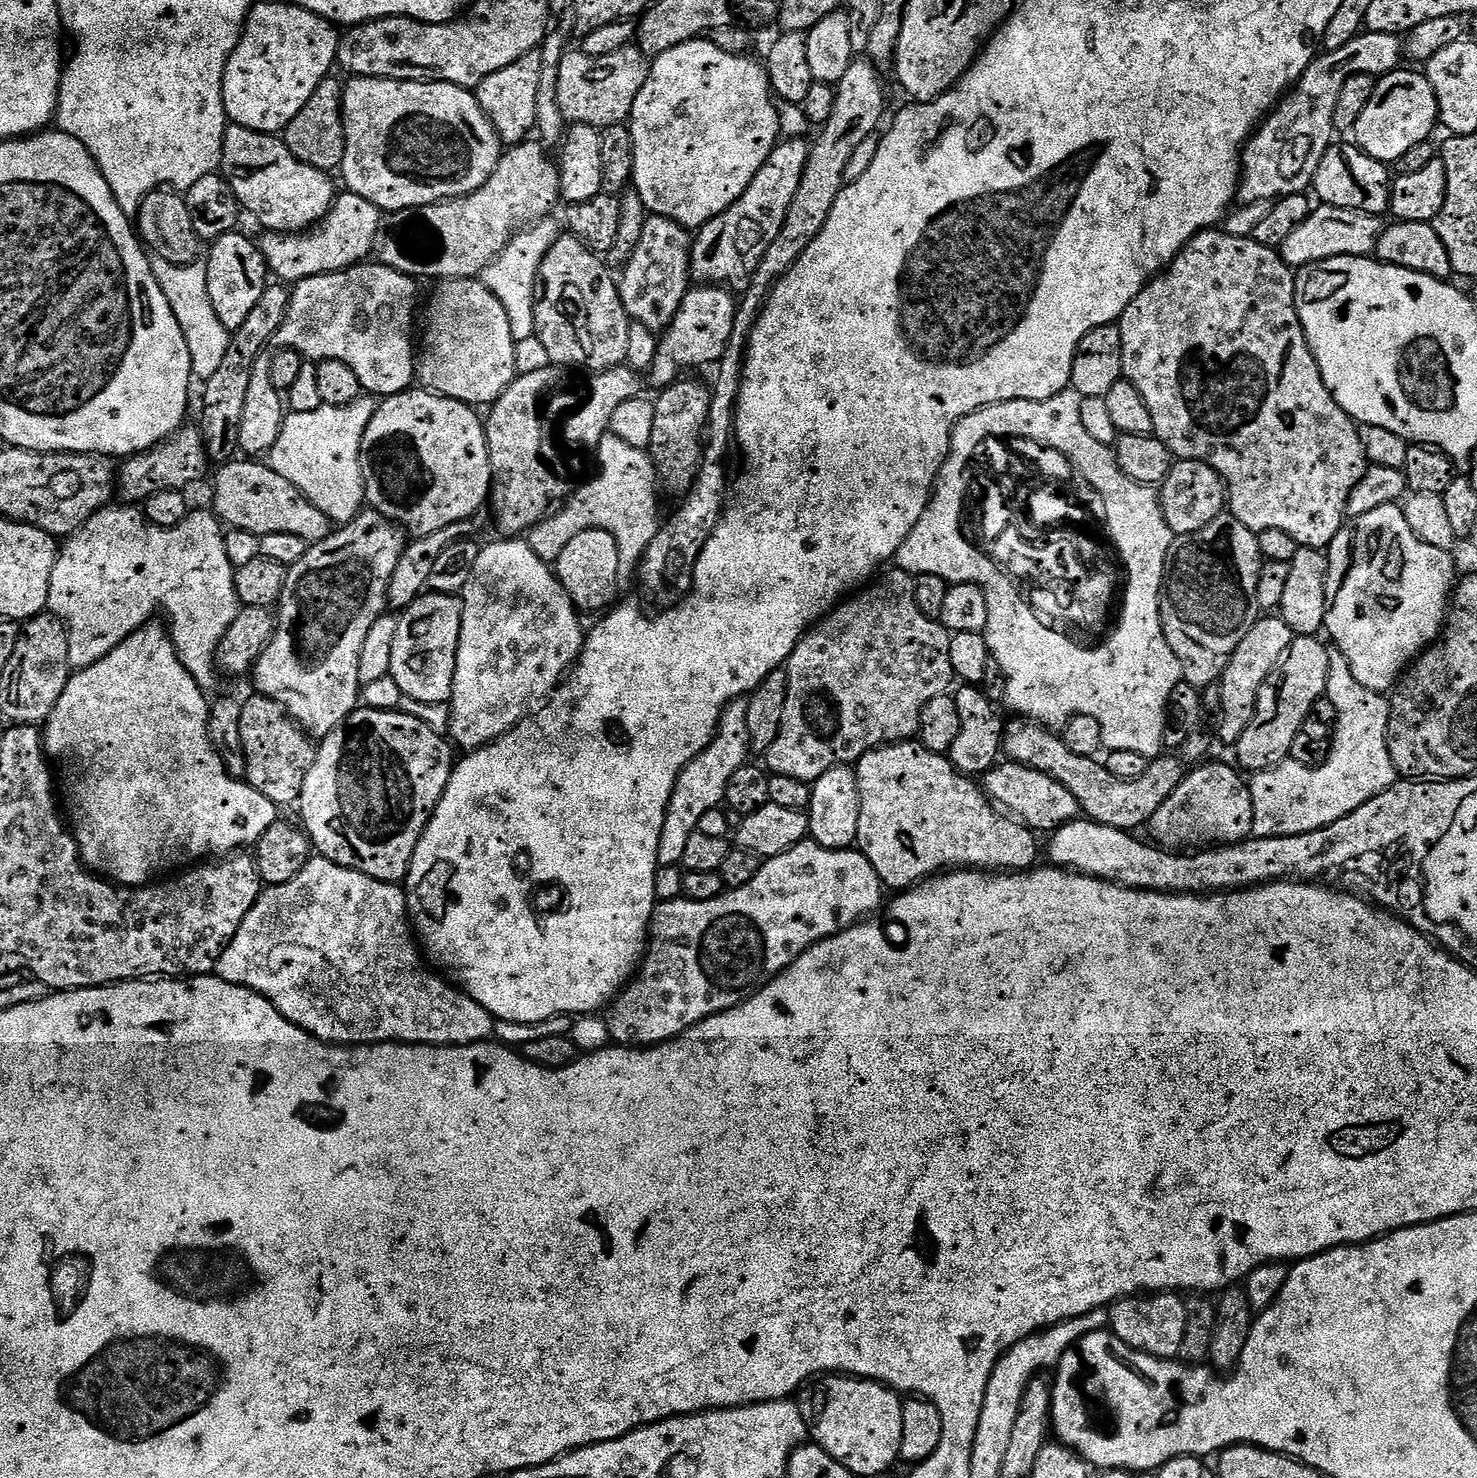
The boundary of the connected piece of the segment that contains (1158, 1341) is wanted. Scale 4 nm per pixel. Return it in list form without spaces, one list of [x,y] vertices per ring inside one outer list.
[[[1158,1292],[1126,1296],[1117,1300],[1110,1308],[1110,1331],[1126,1346],[1163,1360],[1179,1357],[1182,1337],[1186,1335],[1186,1314],[1188,1306],[1183,1295],[1176,1292]]]

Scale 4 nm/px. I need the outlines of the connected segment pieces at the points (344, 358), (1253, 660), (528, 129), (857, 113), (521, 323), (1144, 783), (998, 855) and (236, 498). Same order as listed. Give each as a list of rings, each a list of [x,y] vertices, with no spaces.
[[[379,262],[358,263],[342,272],[322,273],[314,278],[300,280],[291,289],[288,297],[286,318],[282,324],[278,326],[274,337],[275,347],[280,350],[285,348],[294,350],[308,362],[319,362],[322,360],[346,362],[346,366],[350,366],[350,370],[354,370],[354,375],[358,377],[361,389],[376,398],[387,398],[399,392],[409,391],[409,389],[413,387],[414,381],[417,379],[416,366],[418,360],[417,357],[412,357],[412,315],[416,312],[416,284],[417,281],[413,279],[413,277],[402,274],[398,270],[394,270],[390,266]]]
[[[1264,614],[1256,621],[1250,634],[1246,634],[1246,638],[1238,642],[1234,654],[1228,659],[1226,670],[1218,681],[1222,692],[1222,720],[1218,731],[1220,744],[1235,746],[1238,738],[1246,734],[1250,722],[1254,722],[1258,694],[1266,678],[1270,678],[1272,671],[1280,665],[1280,659],[1290,650],[1293,639],[1290,626],[1286,626],[1286,622],[1281,620],[1279,615]]]
[[[535,51],[518,58],[518,62],[510,62],[510,66],[498,70],[498,74],[490,74],[490,78],[474,90],[481,110],[505,145],[525,143],[531,137],[528,135],[533,135],[538,110],[538,82],[541,78],[542,58],[539,51]]]
[[[866,58],[853,59],[846,74],[835,84],[834,110],[830,118],[819,129],[820,137],[811,141],[808,150],[806,170],[802,174],[802,182],[798,182],[798,191],[794,193],[794,202],[790,202],[790,210],[786,210],[786,222],[782,222],[782,230],[778,230],[774,242],[762,254],[762,262],[758,262],[758,270],[754,270],[748,287],[743,289],[736,309],[733,341],[747,341],[752,333],[752,327],[760,317],[772,287],[781,280],[798,262],[802,250],[822,234],[822,226],[826,226],[826,218],[830,218],[830,210],[834,210],[834,202],[838,202],[838,194],[844,188],[848,174],[850,158],[854,158],[854,150],[866,142],[866,138],[877,135],[876,127],[884,116],[884,86],[880,82],[881,73],[877,72],[875,64]]]
[[[545,218],[525,227],[508,241],[508,245],[485,266],[478,277],[494,294],[494,298],[502,302],[506,318],[510,318],[512,336],[518,342],[528,339],[531,341],[536,335],[534,306],[538,295],[538,270],[542,266],[542,258],[546,258],[550,246],[554,246],[561,234],[561,225],[559,228],[552,218]]]
[[[1016,718],[1007,725],[1004,733],[1004,752],[1007,759],[1014,764],[1025,764],[1034,770],[1042,770],[1050,774],[1064,786],[1080,803],[1080,811],[1089,820],[1097,820],[1099,824],[1140,830],[1154,818],[1154,812],[1180,784],[1186,775],[1183,763],[1172,754],[1161,754],[1148,765],[1146,774],[1137,780],[1114,778],[1110,770],[1099,759],[1082,754],[1074,754],[1070,746],[1066,746],[1063,735],[1051,728],[1035,723],[1027,718]]]
[[[901,742],[886,744],[883,748],[870,750],[855,765],[858,778],[858,794],[860,795],[860,813],[858,814],[858,838],[855,847],[874,866],[878,878],[888,890],[907,890],[915,888],[922,880],[927,880],[945,870],[999,870],[1001,873],[1022,872],[1031,869],[1037,863],[1036,855],[1041,855],[1042,848],[1036,845],[1037,833],[1027,824],[1017,822],[1011,815],[1005,814],[993,801],[988,799],[988,793],[973,777],[959,772],[947,755],[932,752],[919,742]]]
[[[236,458],[219,465],[217,472],[220,473],[216,476],[216,493],[212,496],[211,507],[229,529],[248,531],[258,537],[266,534],[298,534],[298,538],[306,538],[310,542],[324,540],[334,530],[328,516],[322,514],[318,506],[311,504],[267,463],[252,458]]]

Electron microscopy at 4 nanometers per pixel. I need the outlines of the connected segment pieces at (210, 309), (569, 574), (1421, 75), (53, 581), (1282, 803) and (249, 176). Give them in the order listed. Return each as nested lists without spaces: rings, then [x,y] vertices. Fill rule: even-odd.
[[[152,256],[151,262],[154,278],[158,286],[162,286],[162,294],[166,294],[170,310],[174,310],[174,318],[178,318],[178,326],[182,326],[186,350],[190,350],[192,375],[197,381],[206,382],[210,374],[218,370],[222,357],[226,355],[226,346],[230,346],[230,334],[226,326],[218,322],[214,302],[210,302],[210,290],[206,290],[206,263],[175,264],[157,256]]]
[[[582,530],[582,534],[576,535],[566,546],[566,550],[562,550],[560,557],[554,561],[554,571],[566,594],[570,594],[581,613],[603,613],[613,607],[617,599],[616,587],[622,583],[618,542],[606,530]]]
[[[1397,70],[1377,79],[1374,94],[1366,102],[1366,110],[1362,110],[1362,118],[1358,118],[1354,129],[1355,143],[1375,160],[1395,162],[1410,146],[1429,139],[1438,128],[1440,111],[1427,75],[1423,71],[1404,71]]]
[[[105,506],[96,513],[92,519],[87,520],[77,532],[72,533],[63,541],[62,547],[59,549],[56,565],[54,566],[54,574],[50,578],[50,594],[48,595],[47,611],[64,621],[64,625],[68,627],[68,637],[70,638],[70,662],[73,669],[79,670],[94,666],[94,662],[98,662],[102,658],[106,658],[106,654],[110,654],[112,650],[117,648],[122,642],[126,642],[126,638],[130,638],[139,630],[141,626],[149,623],[153,619],[152,616],[159,608],[164,608],[166,615],[172,619],[170,623],[170,635],[172,641],[176,644],[176,651],[180,653],[186,670],[196,679],[196,683],[201,686],[208,686],[208,683],[218,675],[218,665],[216,660],[216,652],[219,644],[223,641],[223,636],[230,630],[230,626],[238,618],[238,614],[242,607],[240,596],[236,593],[236,574],[237,569],[233,567],[230,558],[227,557],[227,542],[225,540],[225,529],[222,527],[221,521],[217,519],[211,511],[196,512],[189,511],[188,517],[178,526],[173,528],[163,528],[157,524],[149,522],[143,511],[136,506],[119,506],[120,508],[112,508],[113,506]]]
[[[1335,646],[1329,647],[1328,653],[1330,674],[1326,700],[1336,711],[1336,737],[1331,737],[1328,758],[1315,768],[1307,768],[1289,758],[1251,777],[1252,836],[1301,836],[1325,828],[1385,792],[1398,779],[1388,749],[1389,701],[1381,693],[1366,690],[1354,678],[1350,662],[1346,662]]]
[[[229,123],[225,127],[219,171],[234,190],[241,209],[247,215],[249,212],[261,224],[261,229],[270,232],[303,232],[311,228],[324,219],[338,195],[338,188],[332,185],[333,177],[294,158],[279,135],[255,132],[240,124]]]

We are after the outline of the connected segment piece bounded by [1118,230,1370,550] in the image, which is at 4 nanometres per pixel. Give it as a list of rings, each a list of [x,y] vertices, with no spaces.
[[[1222,230],[1202,231],[1184,245],[1160,275],[1149,279],[1134,302],[1130,302],[1130,306],[1126,306],[1120,315],[1118,327],[1122,334],[1123,379],[1129,380],[1134,390],[1142,394],[1146,410],[1150,410],[1152,431],[1171,450],[1173,457],[1209,464],[1224,480],[1226,504],[1231,515],[1236,516],[1238,522],[1242,522],[1242,526],[1251,532],[1286,530],[1286,534],[1298,541],[1301,548],[1327,549],[1338,530],[1344,527],[1350,494],[1370,465],[1362,450],[1362,438],[1356,421],[1345,414],[1338,402],[1334,402],[1326,382],[1322,382],[1318,362],[1306,342],[1296,309],[1296,272],[1289,268],[1279,251],[1262,246],[1250,236],[1234,238]]]

